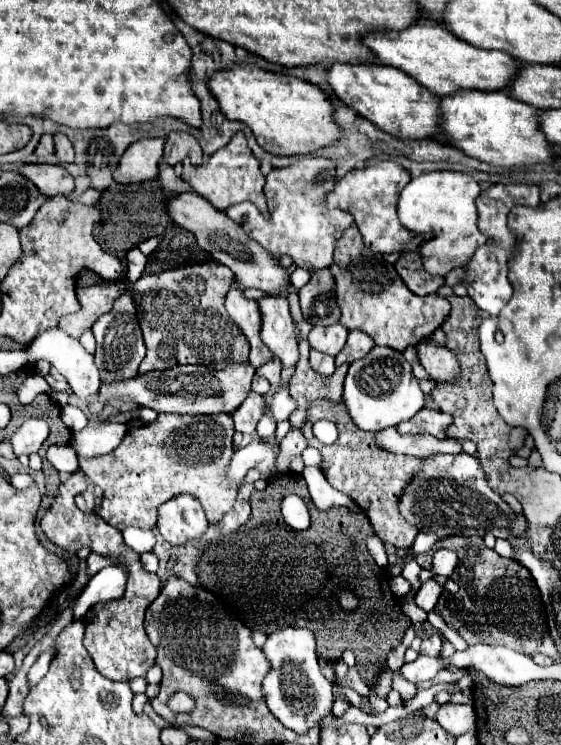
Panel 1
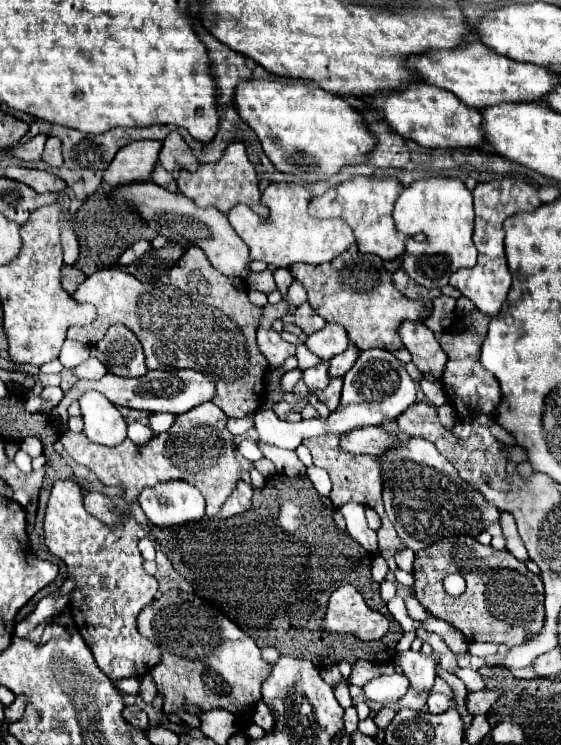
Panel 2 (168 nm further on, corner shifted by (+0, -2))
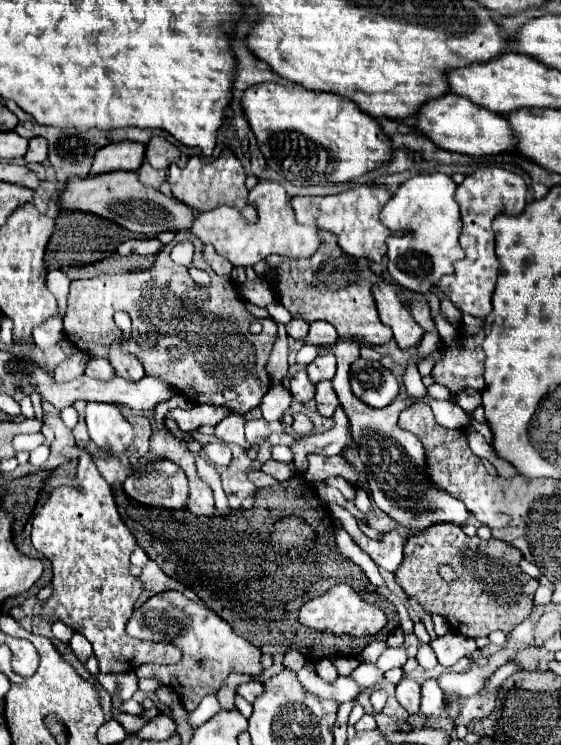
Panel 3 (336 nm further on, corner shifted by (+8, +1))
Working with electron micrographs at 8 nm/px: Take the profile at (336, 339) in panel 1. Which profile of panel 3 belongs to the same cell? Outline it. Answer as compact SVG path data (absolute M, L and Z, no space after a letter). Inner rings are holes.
M316 321L310 323L310 333L304 337L304 345L334 345L338 341L338 333L334 329L334 325L324 323L324 321Z

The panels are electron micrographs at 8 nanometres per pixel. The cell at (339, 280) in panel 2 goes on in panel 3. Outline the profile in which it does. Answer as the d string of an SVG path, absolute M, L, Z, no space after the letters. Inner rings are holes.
M322 231L322 245L320 249L308 257L308 259L290 259L282 255L270 255L266 263L270 265L270 273L266 275L268 283L274 291L280 289L280 303L290 311L290 315L302 315L306 321L328 321L336 327L340 339L350 339L358 343L370 343L370 345L386 345L392 341L392 331L382 325L378 317L378 309L374 303L372 287L378 285L378 275L370 269L368 259L356 259L352 255L346 255L340 251L338 239L330 231Z

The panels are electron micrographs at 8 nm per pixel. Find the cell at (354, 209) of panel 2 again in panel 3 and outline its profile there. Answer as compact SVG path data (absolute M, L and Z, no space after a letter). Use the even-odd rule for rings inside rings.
M356 185L352 189L346 189L338 195L326 195L326 197L294 197L292 207L296 211L296 219L304 225L316 225L320 229L332 231L338 235L338 243L344 253L352 257L366 257L370 261L380 263L386 253L386 237L390 235L390 229L384 227L378 219L378 213L382 211L382 205L388 203L390 191L380 185Z

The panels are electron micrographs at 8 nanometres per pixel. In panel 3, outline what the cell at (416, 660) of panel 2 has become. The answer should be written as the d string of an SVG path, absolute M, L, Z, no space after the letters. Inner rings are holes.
M404 677L396 685L396 697L398 697L400 705L406 707L408 713L418 713L418 709L420 709L420 685L418 685L418 681Z

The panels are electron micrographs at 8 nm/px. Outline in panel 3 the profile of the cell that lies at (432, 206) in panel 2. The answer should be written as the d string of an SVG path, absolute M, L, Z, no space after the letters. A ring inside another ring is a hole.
M420 173L400 185L394 197L384 205L380 221L392 231L392 235L386 239L388 273L402 287L418 293L428 293L442 275L454 273L456 261L466 257L458 241L462 219L454 193L456 183L452 181L452 177L444 173Z

